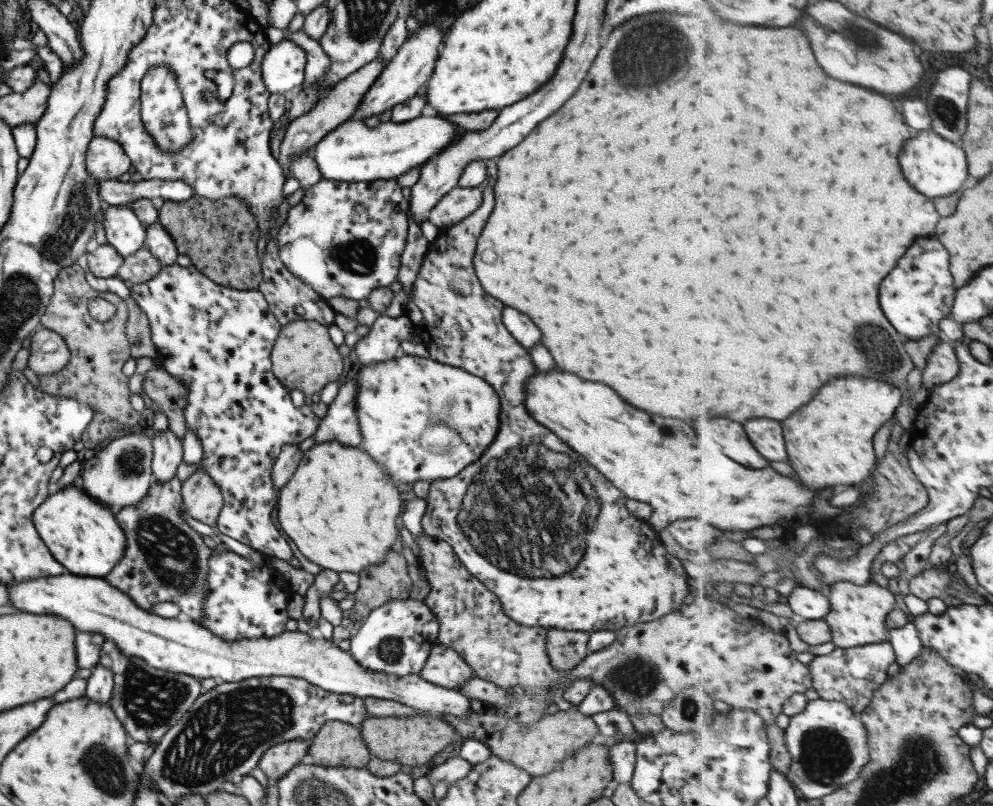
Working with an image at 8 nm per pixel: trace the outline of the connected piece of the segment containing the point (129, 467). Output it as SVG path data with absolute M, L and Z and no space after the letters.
M143 433L115 435L104 448L83 461L78 487L83 489L87 496L108 506L115 513L120 508L133 506L144 498L153 481L151 459L152 444L146 435Z

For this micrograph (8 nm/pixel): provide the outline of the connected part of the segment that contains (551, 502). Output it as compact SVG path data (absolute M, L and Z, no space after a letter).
M487 182L483 185L482 201L473 211L471 215L463 218L463 220L440 230L439 234L430 242L428 242L426 253L421 261L417 276L411 286L411 297L406 306L405 315L411 321L412 332L414 332L420 340L420 343L427 350L427 357L435 360L438 363L453 365L457 368L462 368L465 372L473 373L475 376L481 377L500 398L500 423L497 434L491 444L482 452L482 455L468 464L463 470L460 470L457 475L448 479L437 479L429 483L426 496L426 509L421 517L420 525L422 532L426 535L435 537L443 544L449 544L455 557L465 567L467 573L471 577L477 579L479 583L485 585L485 589L489 590L491 595L495 595L501 605L501 610L511 618L513 623L523 624L523 626L543 626L543 628L559 628L559 630L583 630L583 632L597 632L597 630L617 630L623 626L633 626L637 622L647 622L647 620L656 620L660 616L669 614L685 604L688 598L687 576L682 561L669 556L657 540L657 534L651 530L648 522L629 514L625 509L624 502L626 496L621 496L621 492L617 488L613 488L608 480L605 480L601 474L595 472L586 460L574 450L569 448L565 441L562 441L555 436L548 428L542 427L525 408L525 393L526 382L528 378L536 373L536 368L531 363L531 358L526 348L523 348L510 334L501 322L501 309L503 304L497 302L495 298L491 298L489 293L486 293L478 278L475 276L473 268L473 255L476 251L476 240L479 238L483 224L487 222L487 216L493 208L493 191L491 183Z

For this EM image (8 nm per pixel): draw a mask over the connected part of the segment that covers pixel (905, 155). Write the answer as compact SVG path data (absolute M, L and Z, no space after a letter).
M932 128L915 131L913 140L909 140L909 148L901 152L901 168L905 168L905 176L909 176L909 182L921 194L932 199L962 192L963 184L970 174L966 150L944 137L941 138Z

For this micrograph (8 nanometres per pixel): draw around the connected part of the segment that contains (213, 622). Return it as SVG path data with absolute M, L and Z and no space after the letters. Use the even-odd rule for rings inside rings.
M231 551L213 553L207 560L207 596L203 618L197 625L225 641L271 638L283 632L287 616L283 612L288 589L272 567L255 568L247 558Z

